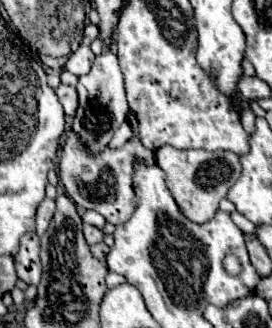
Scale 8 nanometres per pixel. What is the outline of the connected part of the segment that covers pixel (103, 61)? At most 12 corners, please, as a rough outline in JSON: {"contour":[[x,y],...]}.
{"contour":[[116,54],[96,56],[80,76],[72,130],[100,154],[126,120]]}

